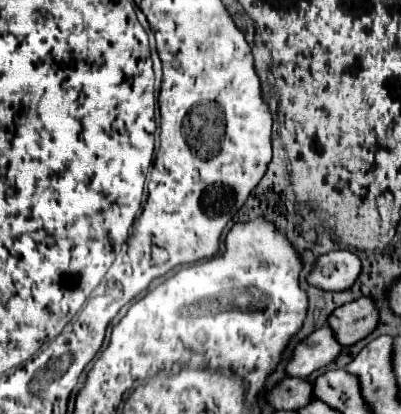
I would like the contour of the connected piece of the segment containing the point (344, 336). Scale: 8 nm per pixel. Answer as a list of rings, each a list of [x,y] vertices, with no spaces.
[[[360,297],[352,303],[338,307],[336,313],[330,317],[330,323],[336,331],[338,341],[350,347],[366,339],[378,327],[380,313],[372,297]]]

